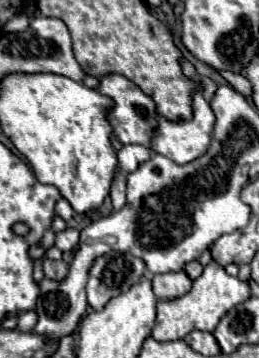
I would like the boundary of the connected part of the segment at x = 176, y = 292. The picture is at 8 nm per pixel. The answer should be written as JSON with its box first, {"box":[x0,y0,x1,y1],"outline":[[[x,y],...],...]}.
{"box":[153,272,191,300],"outline":[[[169,272],[153,276],[153,292],[159,300],[175,300],[191,290],[191,280],[185,272]]]}

